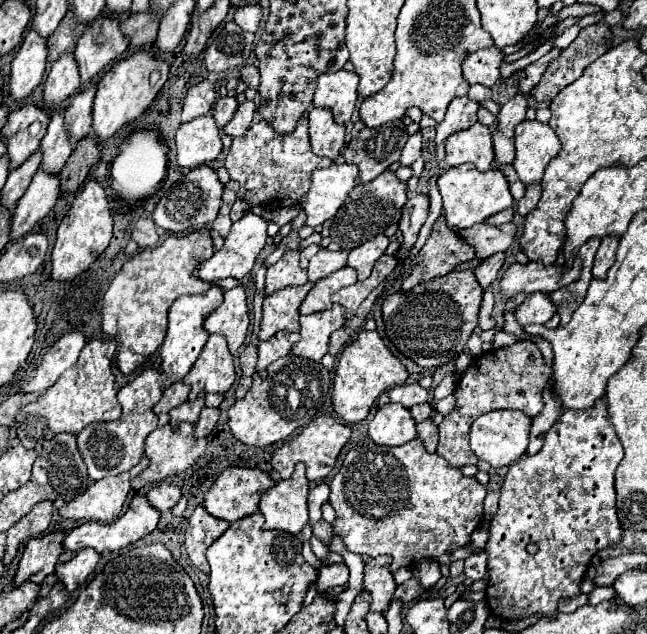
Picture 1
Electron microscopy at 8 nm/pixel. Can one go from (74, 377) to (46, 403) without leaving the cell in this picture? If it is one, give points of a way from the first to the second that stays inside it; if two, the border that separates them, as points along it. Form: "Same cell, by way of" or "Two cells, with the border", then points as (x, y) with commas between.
Same cell, by way of (60, 387)

